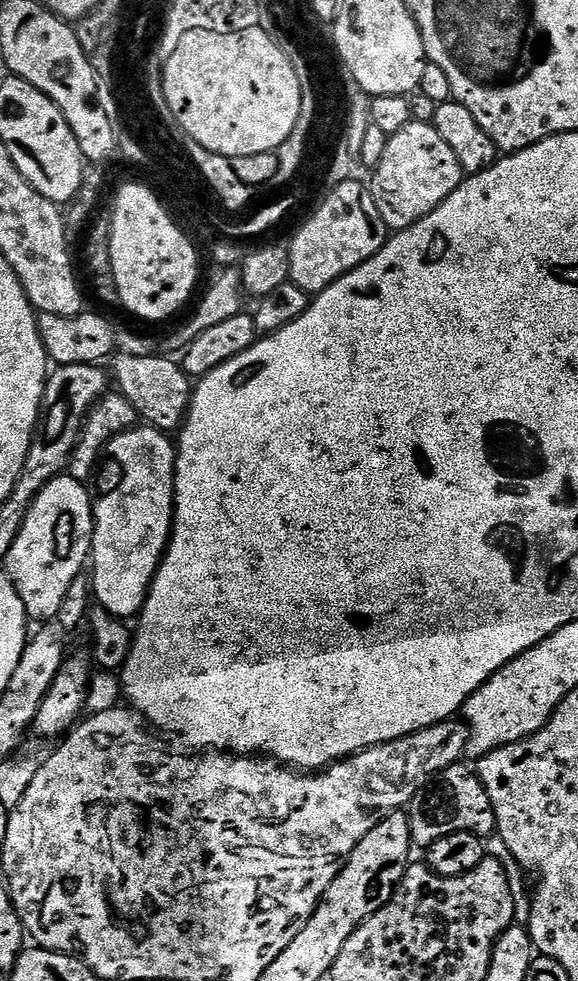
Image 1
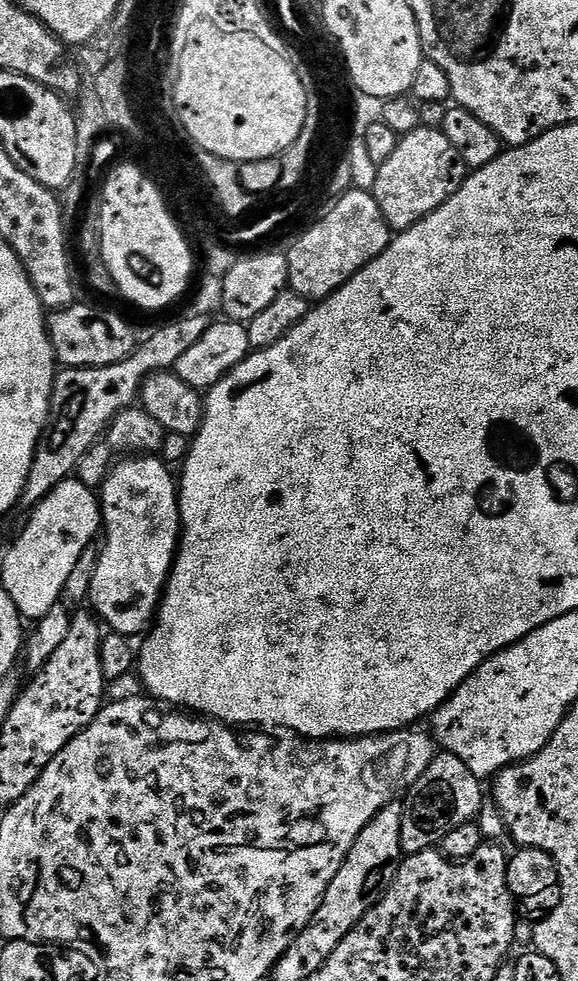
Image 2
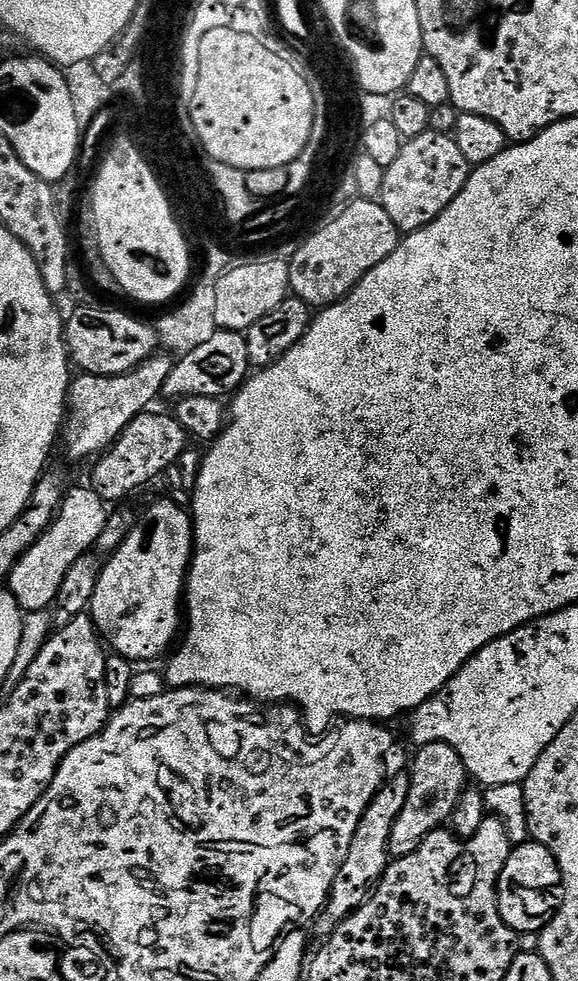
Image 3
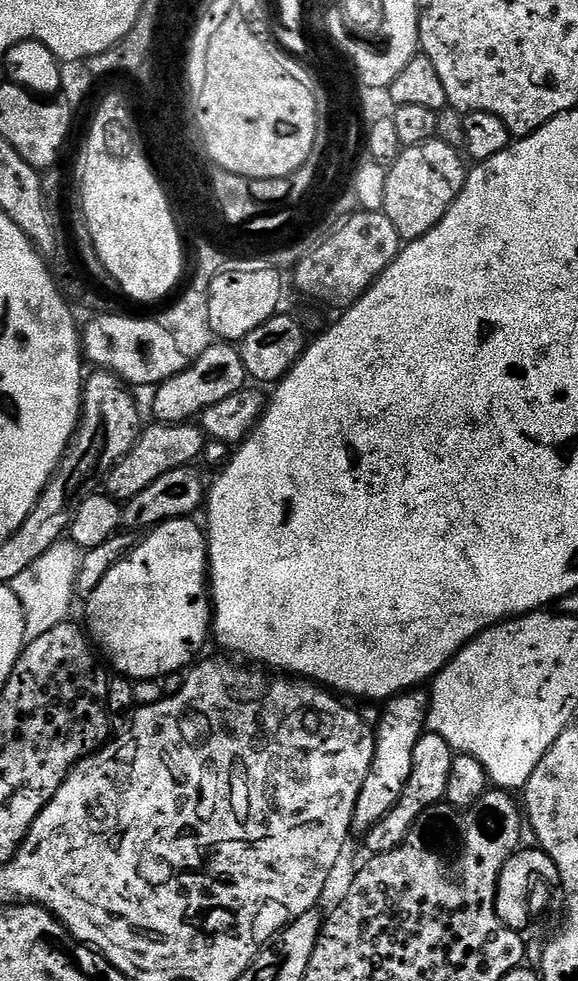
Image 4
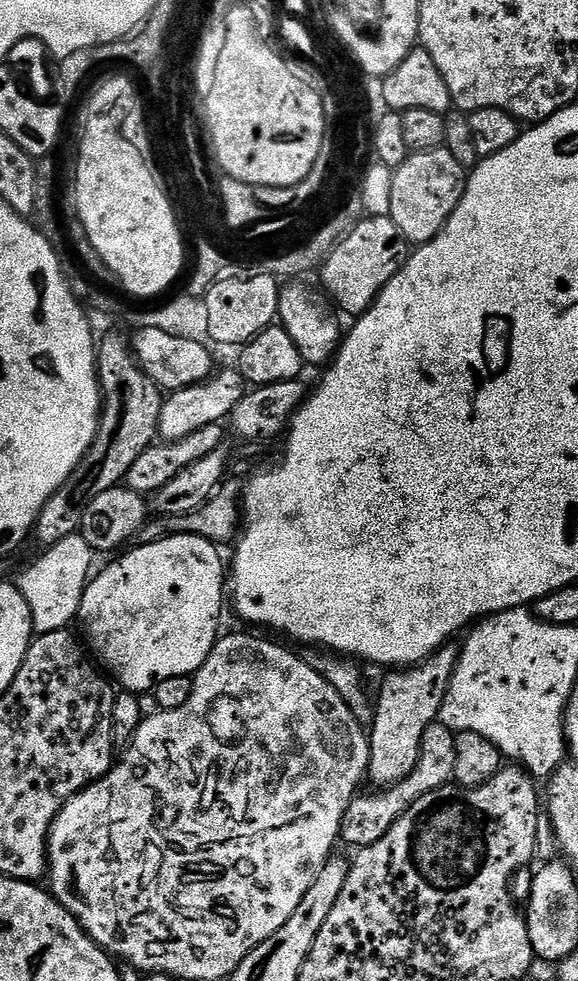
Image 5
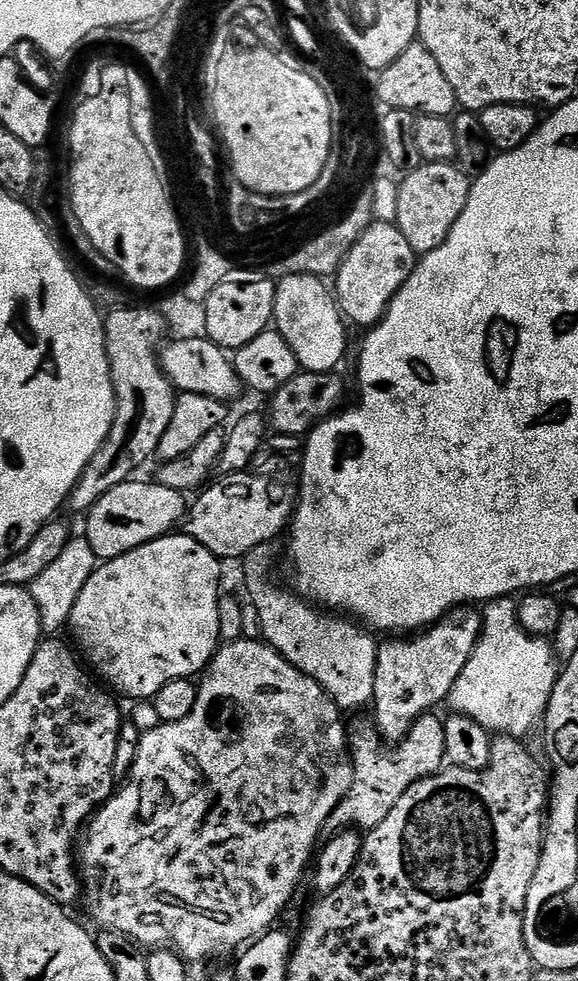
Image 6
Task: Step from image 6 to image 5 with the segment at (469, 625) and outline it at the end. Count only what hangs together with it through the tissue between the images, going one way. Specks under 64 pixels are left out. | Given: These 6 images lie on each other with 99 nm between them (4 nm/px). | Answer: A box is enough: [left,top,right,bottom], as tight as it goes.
[367,642,460,789]

